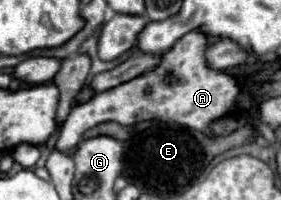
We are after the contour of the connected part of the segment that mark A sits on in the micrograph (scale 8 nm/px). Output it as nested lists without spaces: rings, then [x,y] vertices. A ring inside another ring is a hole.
[[[189,32],[177,40],[177,46],[163,54],[161,66],[157,66],[153,72],[133,78],[117,88],[95,94],[89,102],[75,106],[69,118],[61,124],[61,134],[57,138],[55,150],[73,156],[77,144],[83,140],[83,132],[103,122],[135,124],[143,120],[171,120],[181,126],[201,130],[207,136],[213,136],[209,124],[227,116],[233,110],[239,86],[233,76],[207,68],[205,48],[207,36],[201,32]]]

